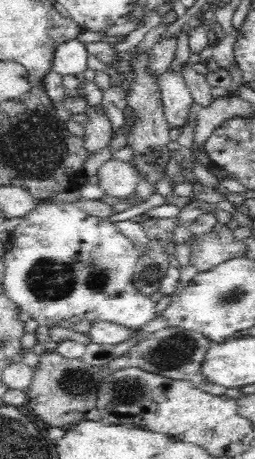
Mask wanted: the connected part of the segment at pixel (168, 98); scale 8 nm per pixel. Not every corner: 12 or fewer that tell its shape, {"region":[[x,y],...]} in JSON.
{"region":[[180,73],[157,81],[168,128],[182,133],[195,100]]}

